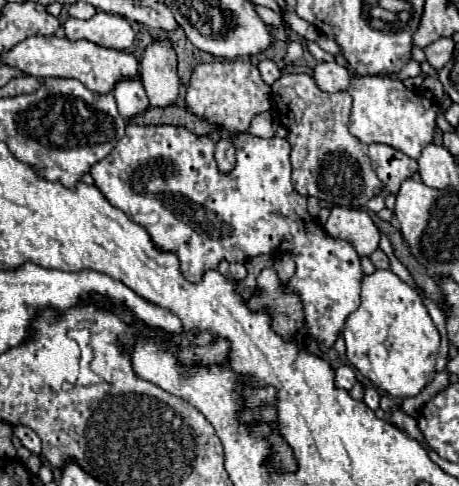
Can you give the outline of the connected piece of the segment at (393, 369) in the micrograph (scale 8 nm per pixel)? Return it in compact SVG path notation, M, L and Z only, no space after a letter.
M375 270L369 276L363 276L363 300L361 306L351 312L345 320L343 338L347 344L347 360L377 388L389 392L393 398L417 396L427 382L435 376L435 358L439 352L439 332L421 300L419 290L403 282L391 270Z

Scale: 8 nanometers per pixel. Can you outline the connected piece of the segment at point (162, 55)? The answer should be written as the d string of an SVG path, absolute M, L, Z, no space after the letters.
M169 40L147 46L141 60L141 82L151 106L167 108L179 98L177 56Z

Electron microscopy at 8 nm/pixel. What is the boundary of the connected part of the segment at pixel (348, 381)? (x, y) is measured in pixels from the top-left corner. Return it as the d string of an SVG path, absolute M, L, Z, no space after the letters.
M339 366L337 368L337 372L335 372L335 384L339 388L351 390L355 382L357 382L357 376L355 376L355 370L351 366Z

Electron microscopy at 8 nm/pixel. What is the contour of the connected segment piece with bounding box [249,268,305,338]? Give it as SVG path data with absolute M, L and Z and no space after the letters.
M265 268L257 278L257 288L263 288L261 296L253 296L249 306L253 310L269 308L273 314L273 328L283 338L295 338L303 324L303 304L289 284L281 284L273 268Z

